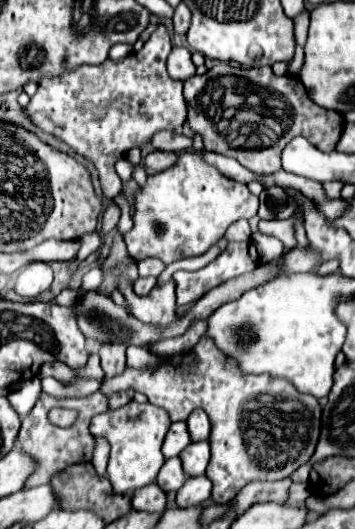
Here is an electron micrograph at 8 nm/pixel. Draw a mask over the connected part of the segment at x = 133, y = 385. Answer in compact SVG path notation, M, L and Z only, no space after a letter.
M207 335L199 339L199 343L187 351L177 355L157 355L157 365L153 369L133 369L125 367L121 375L111 379L103 379L99 391L107 397L119 391L133 389L137 393L145 393L147 399L165 409L171 421L185 419L195 407L203 409L211 419L211 461L207 465L207 477L213 483L211 499L219 505L229 503L247 483L251 481L279 481L287 479L297 467L305 465L315 453L315 445L321 433L321 405L315 397L297 393L291 381L283 377L263 375L245 375L233 357L227 357L221 349L215 347L213 339Z

